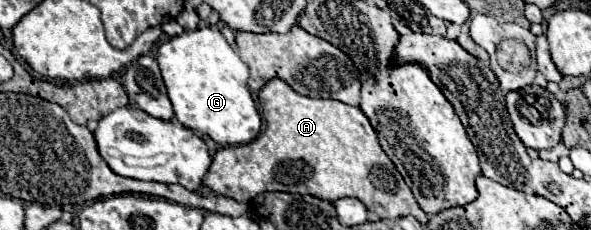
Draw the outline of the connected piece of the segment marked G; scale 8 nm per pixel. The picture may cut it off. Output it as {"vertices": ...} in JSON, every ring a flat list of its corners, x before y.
{"vertices":[[217,27,185,31,169,39,159,47,157,63,179,123,209,135,223,147,243,145,259,135,261,117,247,89,249,69]]}

